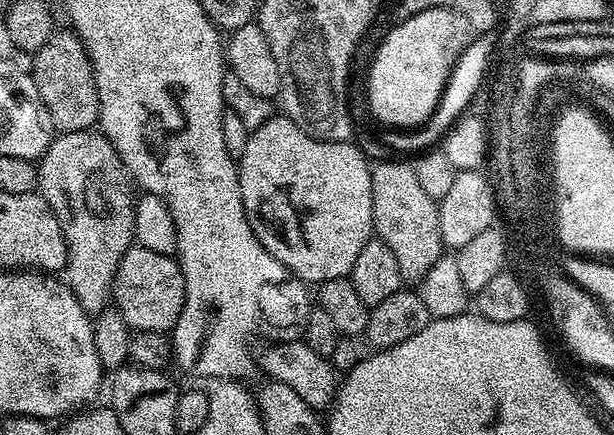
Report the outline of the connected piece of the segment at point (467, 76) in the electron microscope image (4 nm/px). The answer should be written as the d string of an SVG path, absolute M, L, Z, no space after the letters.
M493 33L477 35L467 43L465 49L462 50L461 55L457 58L457 62L450 72L449 80L445 84L441 100L439 100L437 108L431 114L427 123L413 130L383 131L383 142L398 152L412 152L411 154L424 152L434 143L437 143L453 126L455 119L469 109L468 104L477 94L488 62L494 52L494 37Z

